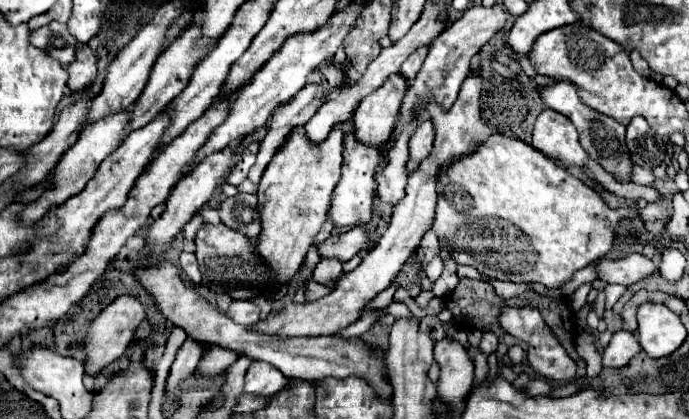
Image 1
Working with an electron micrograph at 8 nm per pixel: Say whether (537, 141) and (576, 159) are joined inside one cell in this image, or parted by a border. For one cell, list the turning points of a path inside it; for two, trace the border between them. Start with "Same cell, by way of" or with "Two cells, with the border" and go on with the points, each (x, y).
Same cell, by way of (557, 147)

